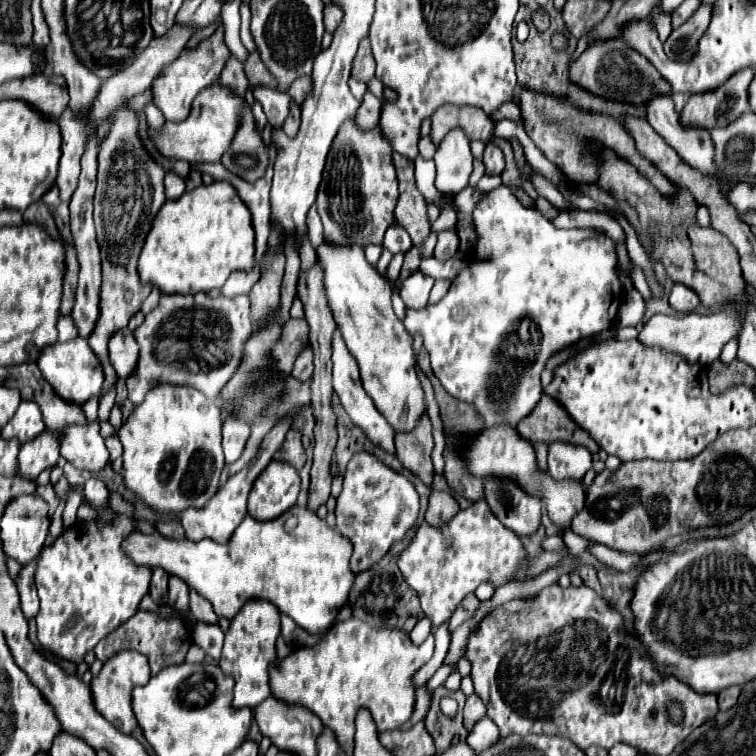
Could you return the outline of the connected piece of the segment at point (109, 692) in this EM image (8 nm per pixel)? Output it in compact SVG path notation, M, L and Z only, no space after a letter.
M125 650L125 652L115 654L109 662L103 664L103 670L91 682L91 692L93 692L95 708L117 730L123 730L125 734L131 734L137 728L137 718L133 714L133 698L131 698L131 692L133 692L135 686L141 686L141 684L149 682L149 678L151 678L149 660L143 654L137 654L135 650Z

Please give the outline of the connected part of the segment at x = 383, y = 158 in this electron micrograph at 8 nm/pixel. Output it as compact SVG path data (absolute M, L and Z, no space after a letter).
M347 118L333 140L333 146L327 156L327 164L323 170L323 180L317 194L317 210L325 226L325 240L355 240L359 246L367 244L381 244L385 230L395 222L393 210L399 198L399 182L397 172L393 166L393 148L391 142L385 138L383 130L375 126L373 130L361 130L353 118Z

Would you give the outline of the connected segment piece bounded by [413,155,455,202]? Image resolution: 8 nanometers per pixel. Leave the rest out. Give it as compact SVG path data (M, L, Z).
M418 155L413 162L415 168L416 186L427 202L432 202L439 199L455 199L454 196L443 194L436 189L434 185L436 167L433 160L424 159Z

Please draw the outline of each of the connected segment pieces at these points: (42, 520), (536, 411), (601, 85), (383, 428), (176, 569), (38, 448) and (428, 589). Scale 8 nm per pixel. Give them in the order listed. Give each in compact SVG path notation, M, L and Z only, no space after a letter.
M23 494L19 498L13 498L1 516L1 538L3 538L3 550L7 556L15 558L19 564L31 562L39 550L45 544L47 532L49 532L49 504L37 496L37 494Z
M543 394L541 402L537 402L537 406L533 408L533 414L527 414L517 424L517 432L533 444L539 440L547 444L553 440L565 440L565 442L581 444L589 452L599 450L597 442L593 442L593 438L589 438L589 434L585 434L585 430L581 430L569 418L567 410L563 410L563 406L549 394Z
M611 38L609 42L593 42L573 64L571 64L571 78L573 82L581 84L593 94L605 96L605 98L617 98L627 100L635 104L645 104L651 98L653 88L657 86L663 94L671 94L669 84L661 78L661 74L655 70L655 66L645 60L637 50L633 50L623 38Z
M335 332L335 336L333 336L333 390L337 392L337 396L339 396L345 412L349 414L349 418L353 420L353 424L357 428L361 428L375 446L379 446L379 448L395 454L397 450L395 450L393 428L389 426L389 422L385 422L385 418L381 418L381 412L375 410L373 398L369 398L369 394L365 394L365 388L361 386L361 378L359 378L359 366L357 366L355 358L349 354L349 350L347 350L345 342L341 340L339 332Z
M293 506L275 520L265 522L247 516L227 546L211 538L189 542L133 532L125 538L125 554L137 564L159 566L179 576L213 604L217 616L231 620L249 598L265 598L309 634L325 634L331 628L355 582L349 566L353 554L349 538L329 528L315 512L303 506Z
M43 430L33 442L25 442L19 452L19 472L27 480L35 480L45 468L57 464L59 458L59 438Z
M485 500L473 502L469 508L459 510L447 524L433 528L421 524L415 538L399 556L399 570L407 584L417 590L421 608L433 626L449 622L461 600L475 592L479 584L491 582L495 588L505 586L527 564L527 550L507 526L489 510Z

